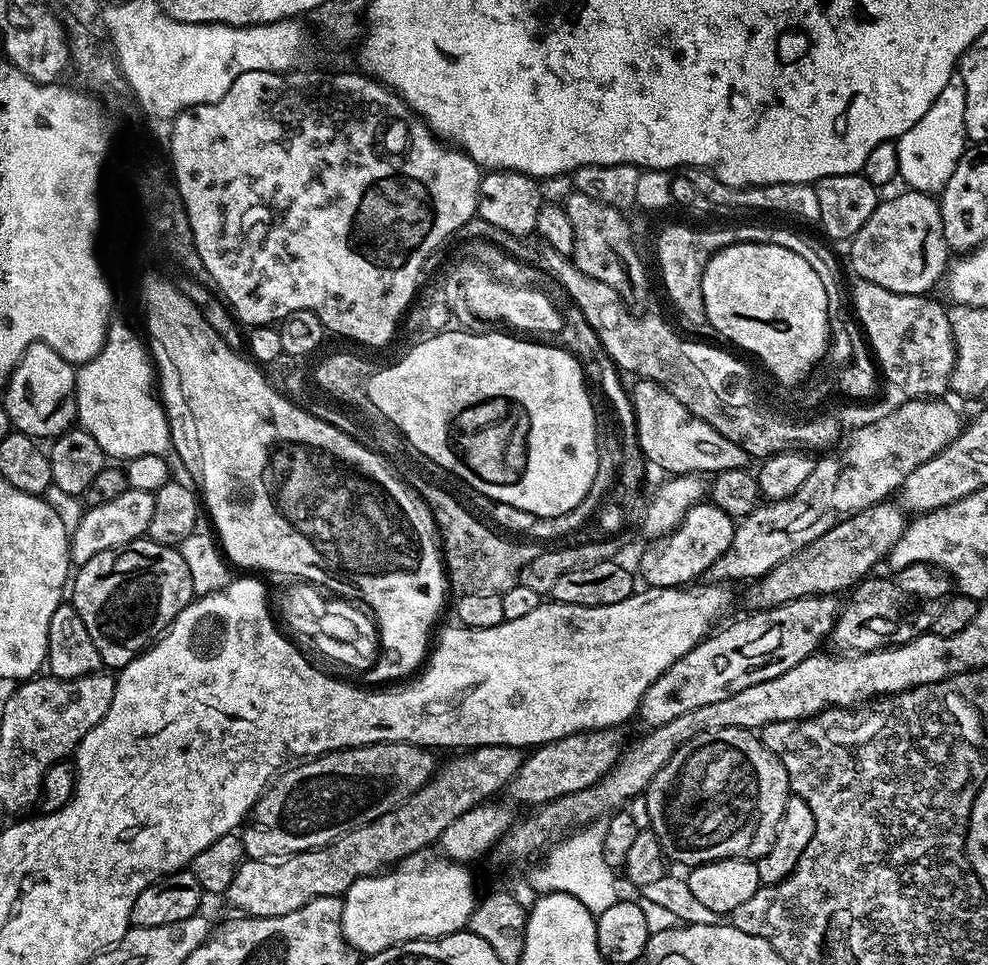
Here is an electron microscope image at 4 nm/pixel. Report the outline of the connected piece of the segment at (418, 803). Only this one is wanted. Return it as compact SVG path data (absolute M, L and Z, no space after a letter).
M484 744L481 748L464 750L453 756L456 756L453 760L448 760L445 764L443 761L442 767L432 779L408 800L399 804L393 812L387 812L368 824L360 824L352 828L330 844L324 844L321 848L311 848L308 852L296 852L292 856L285 856L277 860L245 859L240 865L238 874L234 874L234 882L230 882L226 899L240 911L237 913L251 918L290 914L319 896L343 897L348 887L358 882L358 878L377 875L385 866L395 865L410 854L425 851L439 841L442 830L446 830L446 826L450 826L454 818L466 814L466 810L475 808L477 804L483 804L489 798L495 797L492 796L495 792L503 793L514 778L514 774L518 774L525 753L521 749L511 748L508 744Z

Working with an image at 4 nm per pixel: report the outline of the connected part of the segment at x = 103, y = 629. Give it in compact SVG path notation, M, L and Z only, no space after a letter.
M147 538L131 540L120 548L102 550L102 554L94 554L90 562L79 565L77 572L80 573L77 576L75 573L70 584L70 603L82 617L94 646L98 646L101 665L112 670L126 667L141 652L148 651L167 632L174 617L194 599L189 567L180 551Z

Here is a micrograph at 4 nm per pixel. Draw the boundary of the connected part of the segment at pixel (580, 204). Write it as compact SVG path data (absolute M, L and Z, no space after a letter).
M571 192L563 202L566 214L570 214L570 222L574 225L574 250L570 257L578 270L586 273L598 282L612 286L621 294L627 294L633 288L640 292L648 284L648 276L644 273L644 264L632 245L632 228L623 211L611 208L602 202L594 202L594 198L586 198L581 192Z

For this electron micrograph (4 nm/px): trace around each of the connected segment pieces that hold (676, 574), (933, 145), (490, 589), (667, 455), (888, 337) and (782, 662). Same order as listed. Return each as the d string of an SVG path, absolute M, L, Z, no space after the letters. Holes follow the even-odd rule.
M699 502L693 505L684 517L680 520L672 532L666 533L653 539L640 556L640 576L645 581L645 585L653 588L679 588L681 586L691 585L698 576L703 577L709 566L718 560L730 548L730 542L734 538L736 524L733 517L726 514L726 510L718 510L711 502Z
M956 74L942 94L934 98L934 106L930 106L930 110L926 110L926 114L922 114L922 118L918 118L918 122L895 141L899 179L904 179L908 183L905 185L913 192L943 192L946 182L950 182L950 174L954 174L962 158L967 140L966 90L962 78Z
M420 484L420 488L424 488L424 493L419 499L426 505L438 533L446 580L451 591L453 588L453 593L501 596L520 583L522 566L526 566L526 562L532 561L542 551L539 543L519 544L516 541L519 539L509 538L487 523L476 524L472 516L464 516L464 512L460 512L460 508L456 508L456 504L452 504L452 500L444 496L444 492L436 492L436 488L428 488L428 484Z
M661 387L652 391L656 392L640 392L636 397L632 396L630 400L634 413L634 431L636 430L636 436L640 439L640 448L644 451L644 460L647 463L684 460L687 458L692 444L702 455L708 456L709 473L715 474L731 468L743 468L749 463L750 457L741 446L735 445L722 434L718 434L718 430L714 430L714 426L702 422L702 418L690 414L690 410L686 410L686 406L682 406L682 402L678 402L678 398L674 398L674 394L670 394ZM692 424L697 428L697 432L693 436Z
M860 280L852 292L852 304L855 319L874 353L874 360L882 369L882 376L896 388L901 388L908 398L940 398L950 388L952 371L956 365L956 344L952 340L952 327L948 321L945 305L936 300L928 300L927 295L907 296L894 294L890 290L882 290L882 286L874 286L874 282Z
M804 596L800 600L791 600L789 604L779 604L776 608L753 611L753 616L744 616L724 629L713 631L694 645L678 662L670 665L659 678L646 690L640 700L638 720L644 723L645 729L657 728L678 714L686 714L686 710L698 710L698 706L710 706L710 702L722 702L722 698L730 698L730 694L738 694L738 690L746 690L746 686L754 686L758 682L766 682L778 678L778 674L786 674L798 662L813 655L822 640L829 639L832 627L838 615L837 597Z

